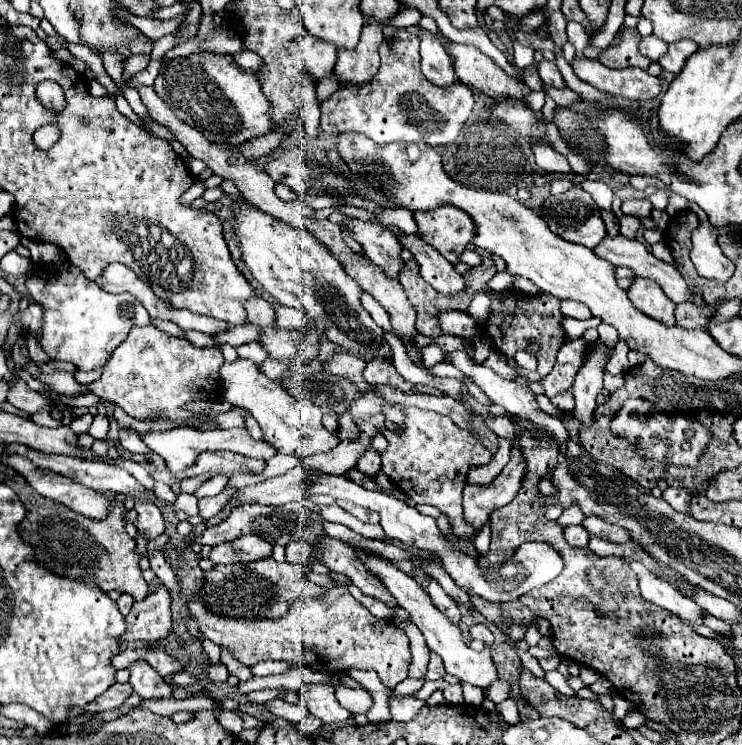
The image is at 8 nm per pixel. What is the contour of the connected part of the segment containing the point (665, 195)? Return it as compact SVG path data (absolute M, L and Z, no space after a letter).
M663 190L663 191L656 191L653 193L649 200L653 206L653 208L661 211L665 211L666 207L668 205L669 197L671 196L673 192L670 190Z

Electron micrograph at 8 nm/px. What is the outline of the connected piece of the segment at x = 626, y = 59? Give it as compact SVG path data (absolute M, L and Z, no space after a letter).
M620 27L620 33L622 33L620 45L606 49L600 55L600 61L612 69L624 69L624 67L648 69L652 61L638 51L638 43L642 39L640 33L636 29L626 29L626 27Z

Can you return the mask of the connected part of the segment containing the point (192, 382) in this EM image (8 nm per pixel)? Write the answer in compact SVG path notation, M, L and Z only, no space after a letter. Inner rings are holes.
M154 325L146 327L132 327L128 333L126 341L122 341L116 351L112 353L110 361L104 365L102 379L90 383L90 385L80 385L76 383L72 373L52 373L52 375L38 375L38 379L48 385L52 391L58 395L68 395L76 397L84 391L90 391L98 395L102 401L112 401L118 403L128 415L136 419L144 419L152 411L164 411L166 419L170 421L186 421L189 427L210 430L215 428L230 429L234 427L245 427L245 419L250 416L250 412L242 407L234 407L230 413L209 416L209 422L199 421L200 415L184 411L182 405L194 399L214 399L220 397L220 387L218 387L218 371L220 365L224 363L220 347L196 347L188 339L182 337L170 337L156 329ZM196 418L191 423L190 419Z

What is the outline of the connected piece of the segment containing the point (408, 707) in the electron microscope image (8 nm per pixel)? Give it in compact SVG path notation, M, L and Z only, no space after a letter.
M392 697L388 701L388 707L394 721L410 721L420 713L422 707L426 707L426 701L416 697Z

